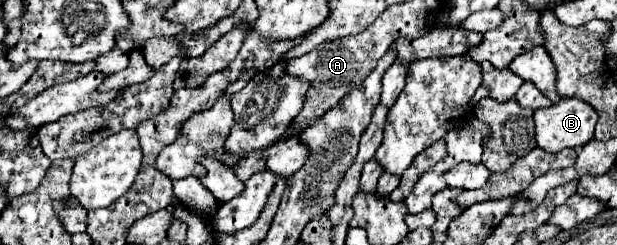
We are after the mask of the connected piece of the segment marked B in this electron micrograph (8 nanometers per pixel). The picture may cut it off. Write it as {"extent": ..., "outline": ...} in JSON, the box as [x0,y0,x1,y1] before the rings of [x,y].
{"extent":[533,98,597,152],"outline":[[[565,98],[559,104],[535,110],[533,120],[535,120],[537,146],[545,152],[561,152],[563,148],[579,148],[593,138],[593,130],[597,124],[597,112],[585,100]]]}

